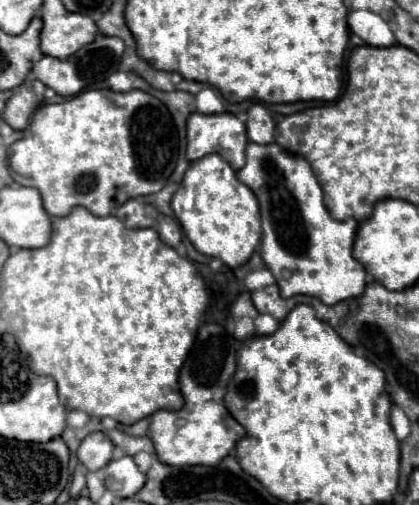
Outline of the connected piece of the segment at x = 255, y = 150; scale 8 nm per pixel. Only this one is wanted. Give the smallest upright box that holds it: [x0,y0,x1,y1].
[237,143,367,305]

